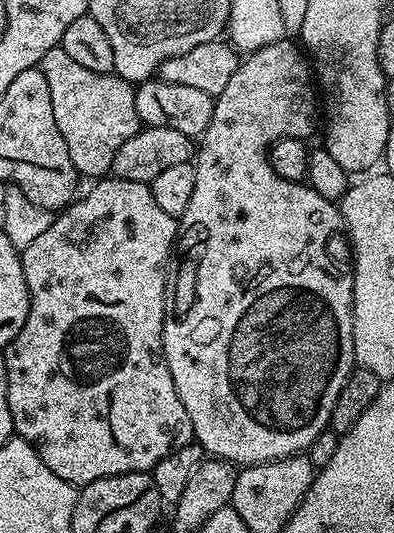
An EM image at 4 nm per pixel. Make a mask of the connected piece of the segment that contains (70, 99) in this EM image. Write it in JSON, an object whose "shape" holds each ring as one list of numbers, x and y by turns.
{"shape":[[61,47,48,51,40,68,44,79,48,79,56,127,60,127,64,143,68,143,68,155,72,155,76,171,83,178,105,178,113,170,116,151,120,151,140,128,135,86,114,73,97,73,88,71,88,67,80,67,80,63]]}

